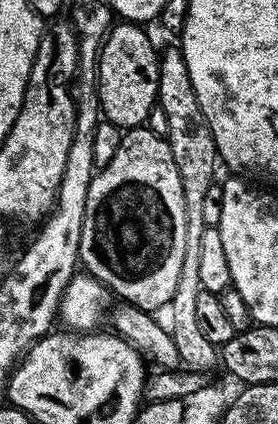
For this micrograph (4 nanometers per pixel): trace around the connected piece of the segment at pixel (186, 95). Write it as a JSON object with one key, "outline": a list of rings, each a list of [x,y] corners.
{"outline":[[[182,47],[162,49],[159,52],[159,98],[157,105],[165,110],[168,132],[166,142],[169,150],[173,150],[173,162],[177,162],[177,174],[181,174],[181,190],[185,194],[185,262],[181,262],[181,278],[177,278],[177,290],[173,290],[173,298],[169,305],[171,324],[169,331],[173,338],[173,346],[177,346],[180,365],[192,372],[210,373],[211,367],[221,360],[217,345],[203,337],[197,323],[197,294],[201,290],[199,261],[201,255],[201,234],[205,234],[205,198],[216,187],[215,167],[220,167],[219,151],[213,138],[213,130],[209,130],[209,122],[205,118],[205,110],[201,110],[201,102],[197,102],[197,94],[193,90],[193,78],[189,78],[189,66],[185,66]]]}

